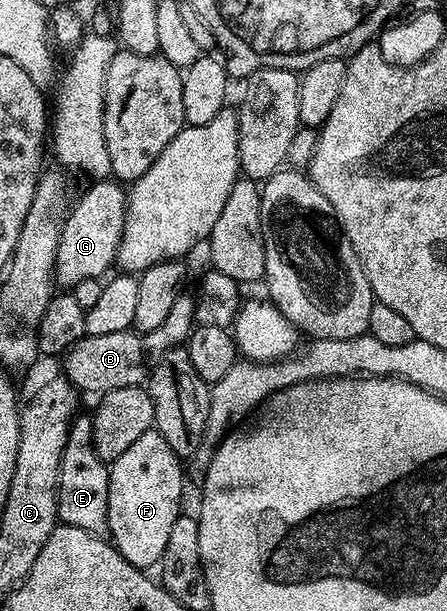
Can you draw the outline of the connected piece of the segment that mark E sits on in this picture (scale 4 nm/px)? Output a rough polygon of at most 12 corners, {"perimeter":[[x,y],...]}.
{"perimeter":[[73,417],[60,460],[56,516],[108,532],[109,467],[91,417]]}

